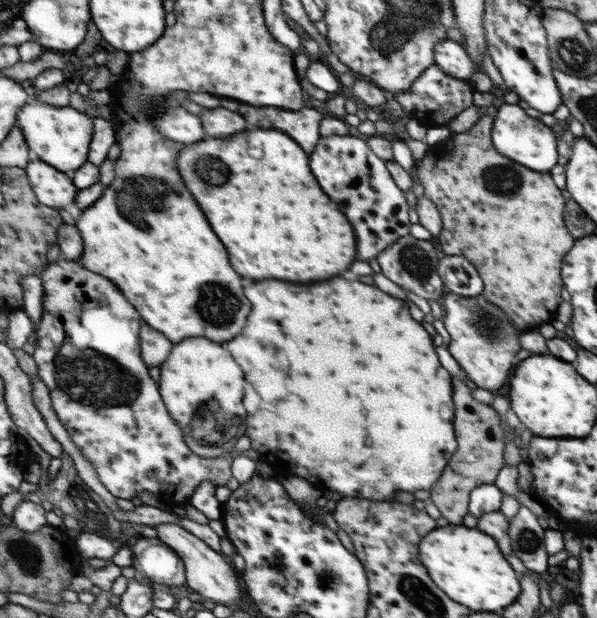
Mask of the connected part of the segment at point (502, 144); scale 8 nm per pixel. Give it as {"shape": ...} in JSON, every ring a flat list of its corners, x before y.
{"shape":[[504,103,495,111,491,140,500,154,539,173,548,173,558,162,558,141,551,127,542,124,536,117,526,115,524,109,515,104]]}

